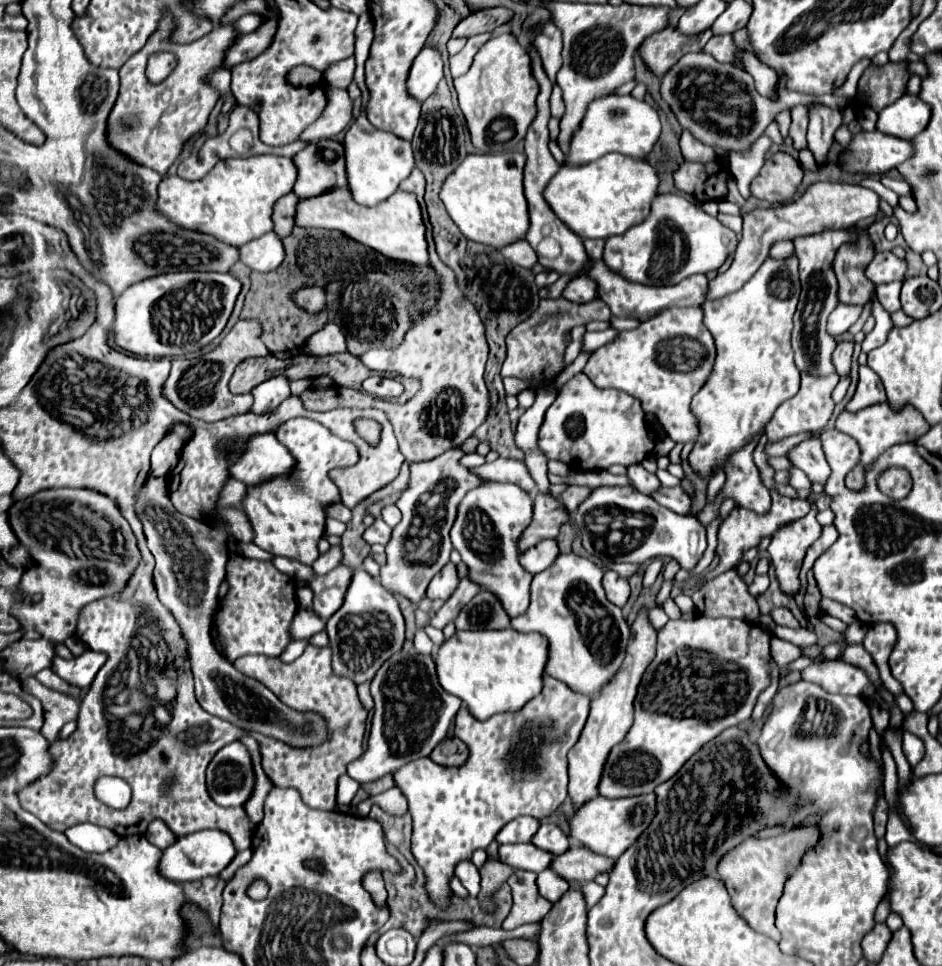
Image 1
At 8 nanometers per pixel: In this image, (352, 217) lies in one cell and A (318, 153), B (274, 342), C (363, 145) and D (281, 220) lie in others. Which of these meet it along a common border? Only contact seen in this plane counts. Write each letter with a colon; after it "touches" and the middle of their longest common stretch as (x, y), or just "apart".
A: touches (324, 192)
B: touches (362, 244)
C: touches (368, 205)
D: touches (295, 213)

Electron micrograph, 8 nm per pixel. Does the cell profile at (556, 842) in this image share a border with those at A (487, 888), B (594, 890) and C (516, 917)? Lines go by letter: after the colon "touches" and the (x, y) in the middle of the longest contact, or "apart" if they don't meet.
A: apart
B: apart
C: apart

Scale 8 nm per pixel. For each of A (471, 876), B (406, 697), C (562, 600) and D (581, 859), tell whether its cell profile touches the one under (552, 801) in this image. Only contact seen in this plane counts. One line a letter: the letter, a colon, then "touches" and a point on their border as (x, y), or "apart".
A: touches (458, 863)
B: touches (410, 762)
C: touches (567, 685)
D: apart

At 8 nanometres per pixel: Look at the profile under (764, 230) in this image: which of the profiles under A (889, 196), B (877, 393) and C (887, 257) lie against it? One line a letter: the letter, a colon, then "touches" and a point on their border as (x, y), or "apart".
A: touches (871, 188)
B: apart
C: apart

